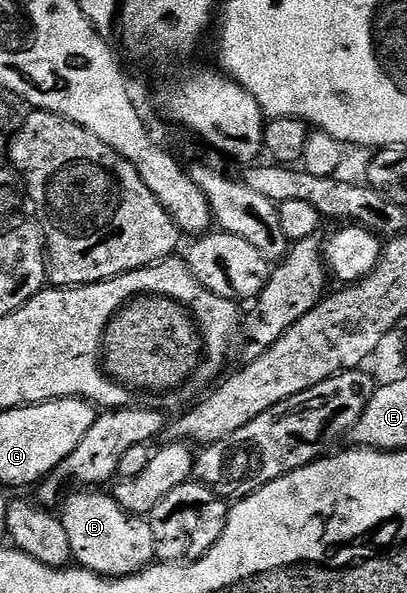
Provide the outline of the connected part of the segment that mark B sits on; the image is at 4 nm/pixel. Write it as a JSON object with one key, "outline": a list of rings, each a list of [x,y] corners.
{"outline":[[[74,489],[62,503],[60,518],[68,537],[70,558],[84,571],[117,577],[136,571],[155,558],[152,529],[143,516],[125,511],[102,489]]]}

